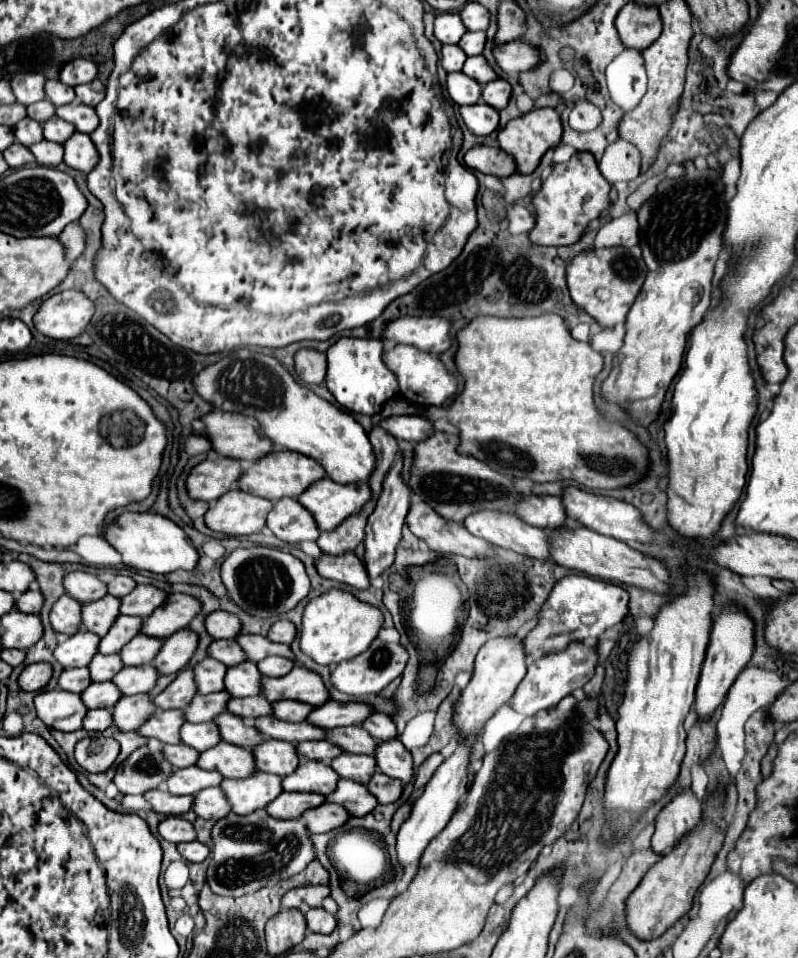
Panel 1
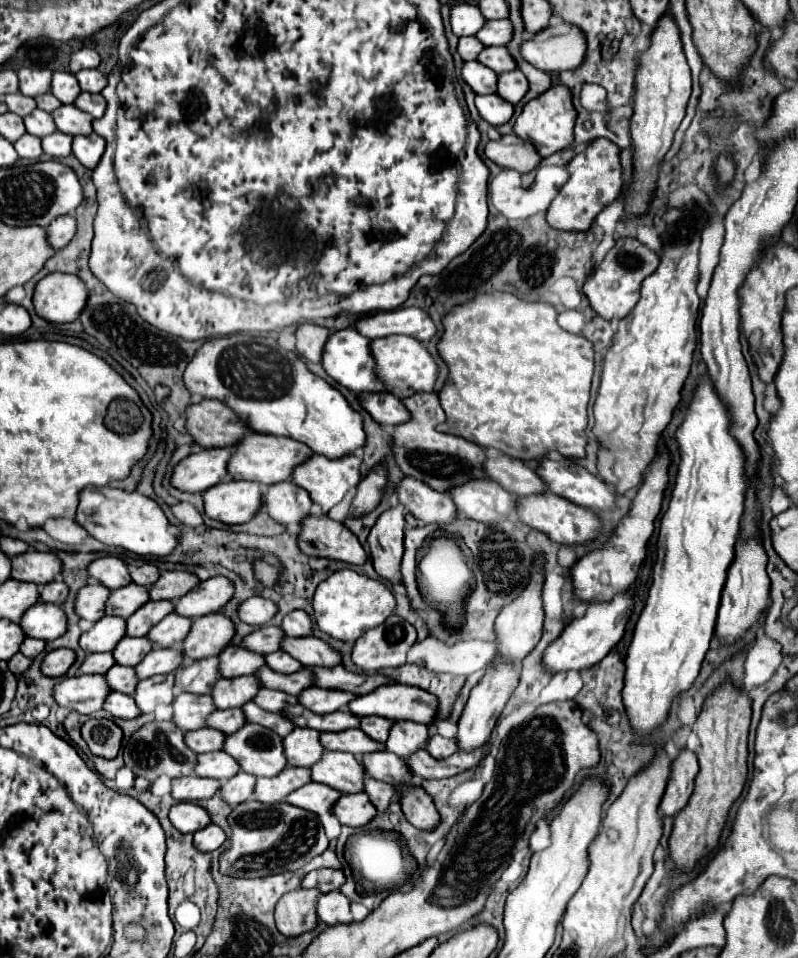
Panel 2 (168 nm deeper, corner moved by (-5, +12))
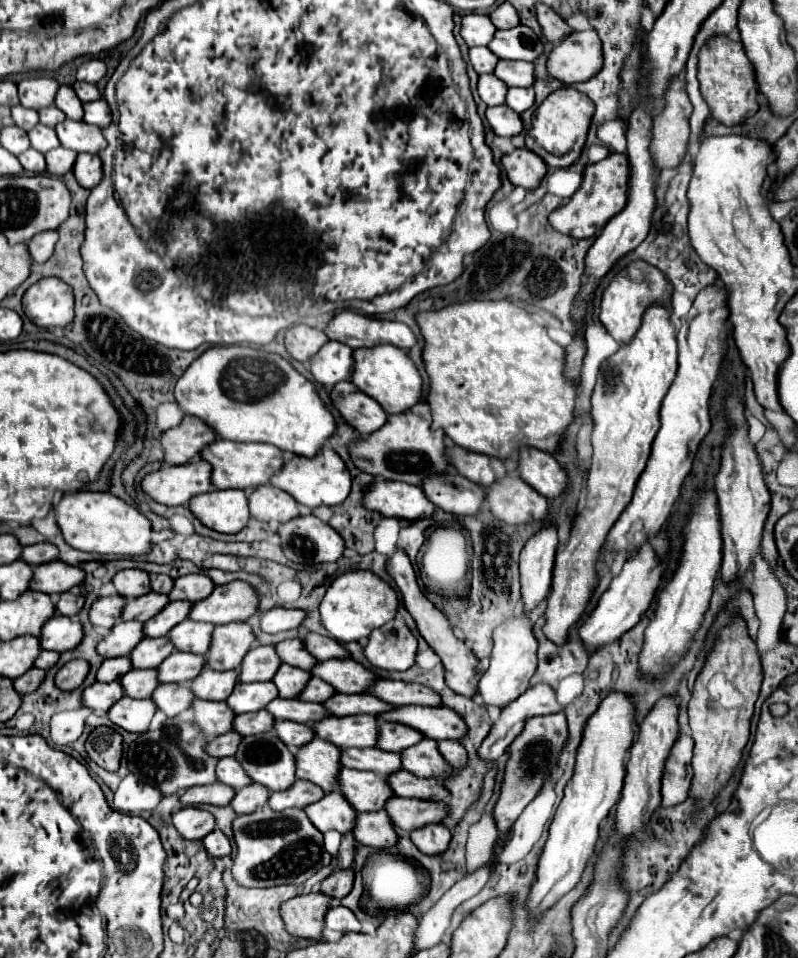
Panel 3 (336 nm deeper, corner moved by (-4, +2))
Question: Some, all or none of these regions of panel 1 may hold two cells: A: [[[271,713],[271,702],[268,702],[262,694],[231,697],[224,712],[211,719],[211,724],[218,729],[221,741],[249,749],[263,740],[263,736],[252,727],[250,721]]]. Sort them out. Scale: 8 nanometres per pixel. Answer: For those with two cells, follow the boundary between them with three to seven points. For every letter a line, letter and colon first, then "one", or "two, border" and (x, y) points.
A: two, border (224, 710), (237, 715), (249, 721)

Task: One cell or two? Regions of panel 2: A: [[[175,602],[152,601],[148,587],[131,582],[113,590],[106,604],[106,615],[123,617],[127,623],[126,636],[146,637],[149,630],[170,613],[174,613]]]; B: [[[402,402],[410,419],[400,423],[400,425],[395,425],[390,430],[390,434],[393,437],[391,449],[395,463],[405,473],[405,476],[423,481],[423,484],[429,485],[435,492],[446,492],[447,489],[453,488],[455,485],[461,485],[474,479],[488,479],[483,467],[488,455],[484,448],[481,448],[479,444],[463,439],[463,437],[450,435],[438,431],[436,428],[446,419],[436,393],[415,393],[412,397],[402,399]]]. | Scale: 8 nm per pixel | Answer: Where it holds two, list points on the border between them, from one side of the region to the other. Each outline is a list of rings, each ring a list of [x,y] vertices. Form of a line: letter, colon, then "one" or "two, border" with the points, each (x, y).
A: two, border (150, 600), (137, 610), (125, 619)
B: one

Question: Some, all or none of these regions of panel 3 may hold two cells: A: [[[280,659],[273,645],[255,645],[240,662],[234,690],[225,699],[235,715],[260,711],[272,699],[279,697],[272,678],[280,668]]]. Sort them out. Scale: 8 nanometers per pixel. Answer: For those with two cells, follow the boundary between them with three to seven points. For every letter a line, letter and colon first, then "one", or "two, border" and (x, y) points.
A: two, border (271, 680), (254, 681), (237, 682)

